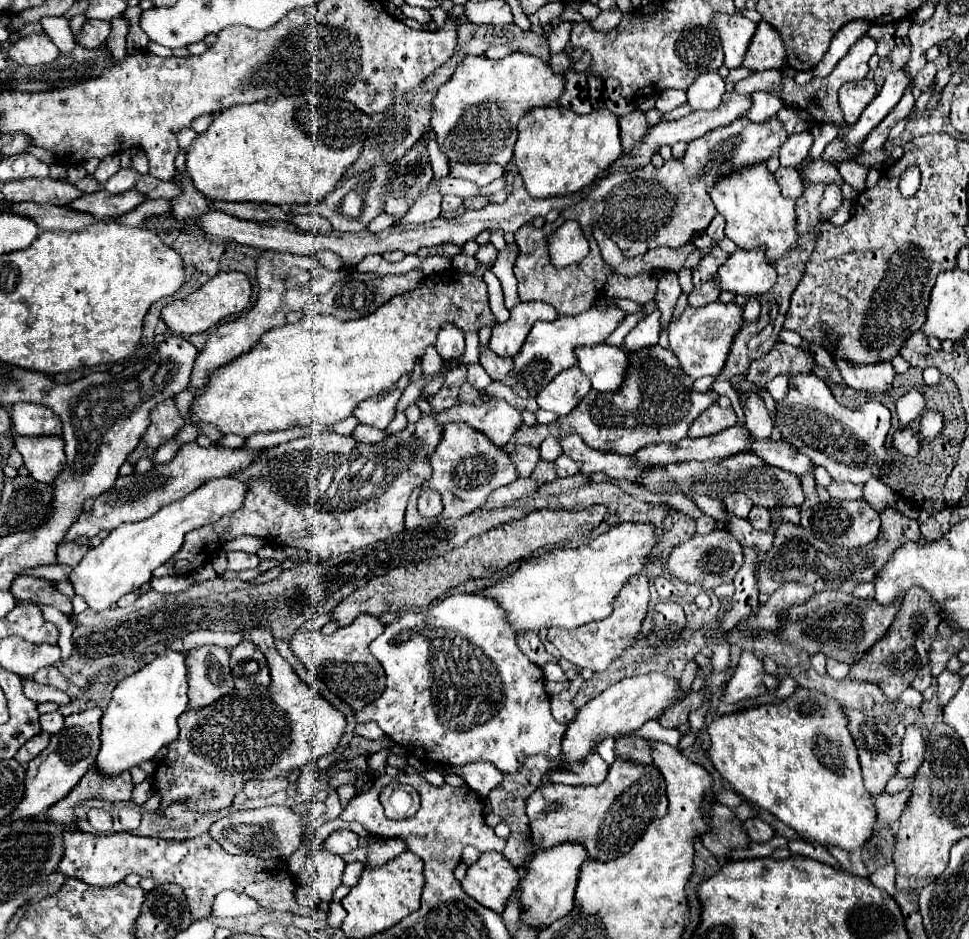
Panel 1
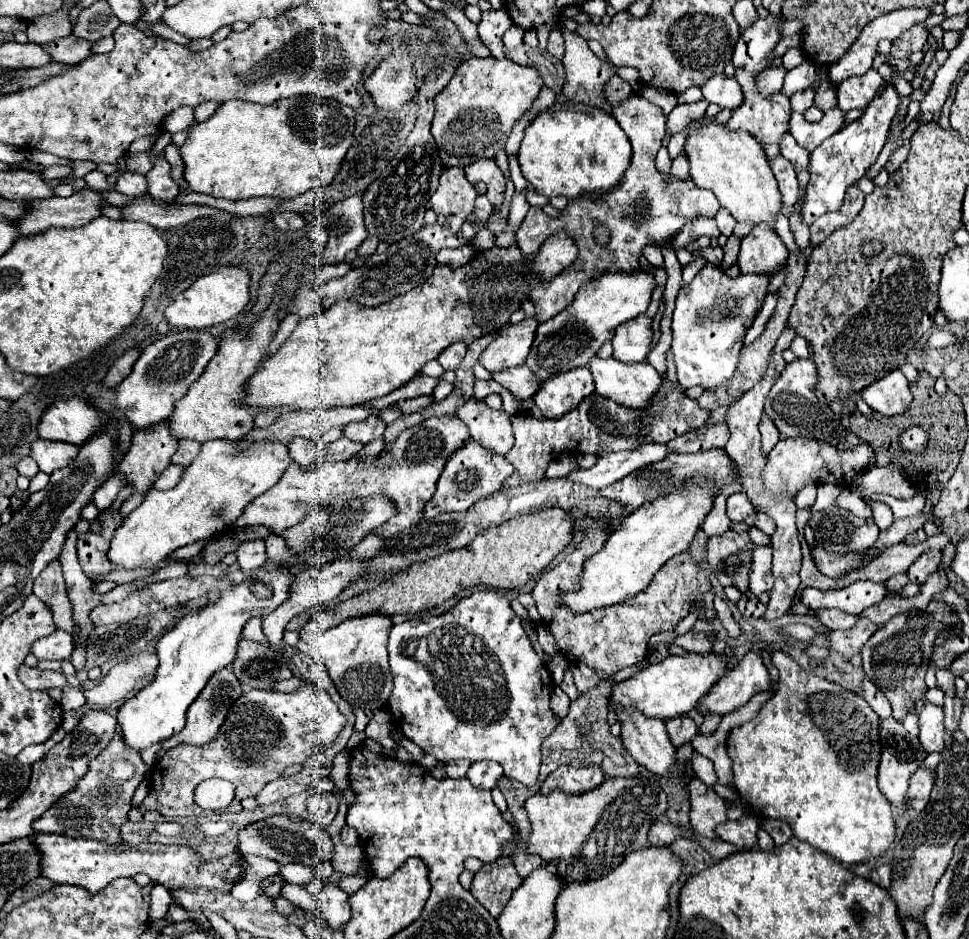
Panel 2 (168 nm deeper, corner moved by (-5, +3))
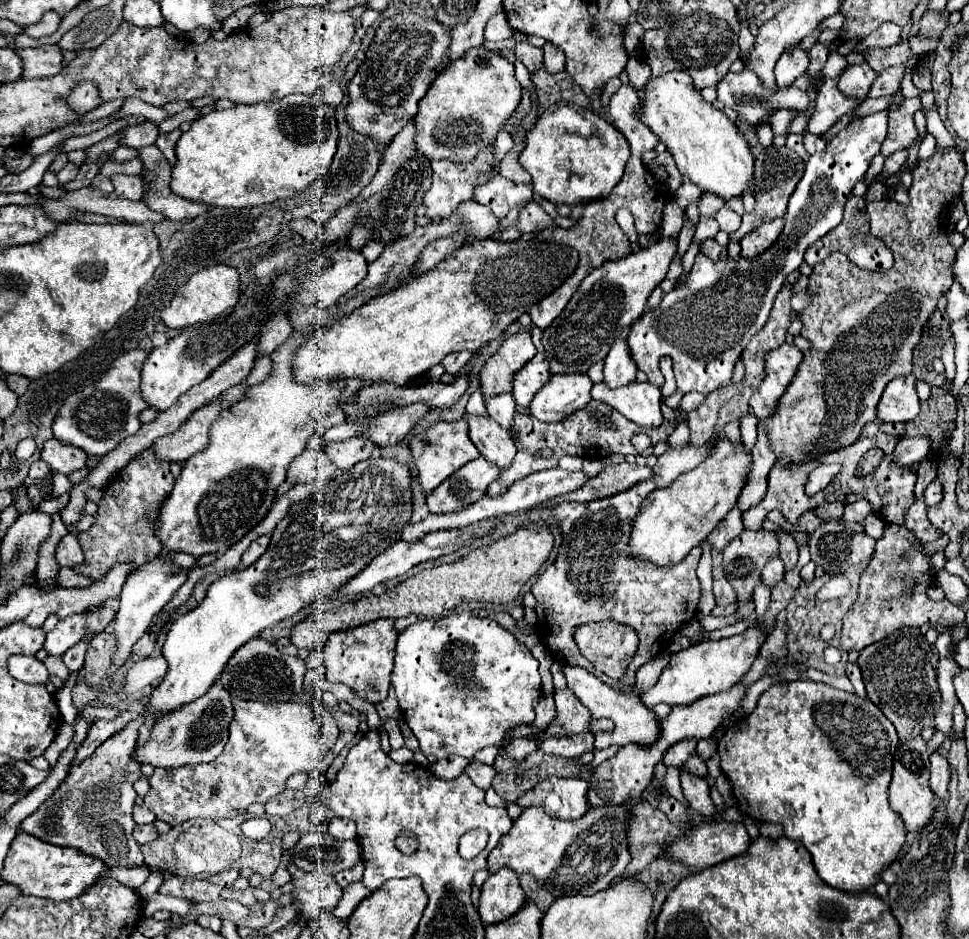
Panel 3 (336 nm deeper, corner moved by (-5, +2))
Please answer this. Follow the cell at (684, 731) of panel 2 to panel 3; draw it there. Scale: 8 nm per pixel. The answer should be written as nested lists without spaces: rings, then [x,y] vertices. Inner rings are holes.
[[[686,739],[686,741],[676,743],[674,747],[670,747],[666,751],[662,763],[666,767],[682,767],[688,761],[688,757],[692,757],[696,753],[696,743],[698,741],[694,741],[694,739]]]

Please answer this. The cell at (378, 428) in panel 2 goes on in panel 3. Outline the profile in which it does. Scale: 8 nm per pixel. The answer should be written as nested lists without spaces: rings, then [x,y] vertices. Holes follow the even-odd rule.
[[[352,437],[352,439],[346,439],[346,441],[328,443],[324,447],[324,453],[332,459],[336,469],[346,471],[352,465],[356,465],[358,461],[368,459],[374,453],[374,447],[376,445],[366,437]]]

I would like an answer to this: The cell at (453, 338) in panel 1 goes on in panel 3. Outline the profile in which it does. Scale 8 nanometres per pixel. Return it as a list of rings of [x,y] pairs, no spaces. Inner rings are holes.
[[[470,351],[452,353],[452,355],[446,355],[446,359],[442,361],[442,365],[446,367],[446,371],[448,371],[448,373],[456,375],[460,369],[464,369],[464,367],[466,367],[466,363],[470,361],[470,357],[472,357],[472,353],[470,353]]]

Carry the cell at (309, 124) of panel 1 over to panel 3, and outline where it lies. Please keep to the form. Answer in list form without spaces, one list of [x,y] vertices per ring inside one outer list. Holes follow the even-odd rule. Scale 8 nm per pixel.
[[[308,95],[212,111],[198,117],[178,139],[170,189],[178,197],[216,207],[272,203],[322,177],[332,163],[336,143],[334,107],[318,105]]]

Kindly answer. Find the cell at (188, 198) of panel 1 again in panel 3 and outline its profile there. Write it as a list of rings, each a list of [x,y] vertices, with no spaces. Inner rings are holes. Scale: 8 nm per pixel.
[[[174,129],[174,131],[170,131],[170,133],[162,133],[162,135],[158,135],[158,139],[156,139],[156,147],[164,153],[164,157],[168,159],[170,165],[176,165],[174,145],[176,145],[176,141],[180,139],[180,135],[182,135],[182,131],[180,131],[180,129]]]

